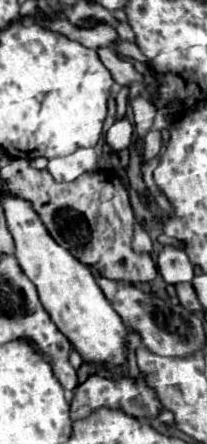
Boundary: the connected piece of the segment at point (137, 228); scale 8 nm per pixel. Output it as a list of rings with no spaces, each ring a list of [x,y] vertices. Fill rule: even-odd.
[[[135,222],[131,246],[135,252],[149,252],[149,236],[139,222]]]

